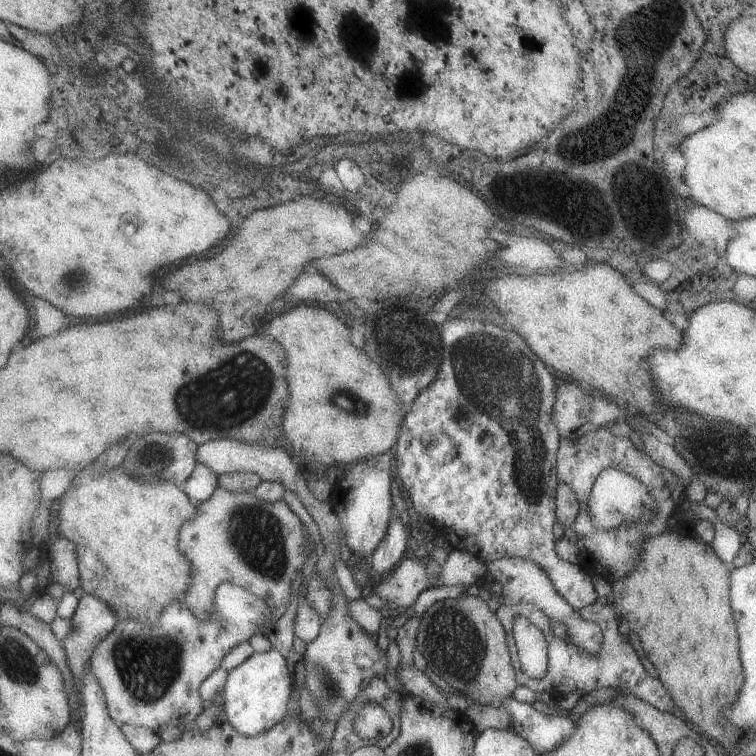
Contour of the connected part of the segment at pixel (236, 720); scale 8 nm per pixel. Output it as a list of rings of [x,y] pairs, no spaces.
[[[276,650],[252,653],[243,663],[227,672],[221,695],[224,721],[238,734],[247,737],[270,730],[286,717],[292,686],[285,660]]]

